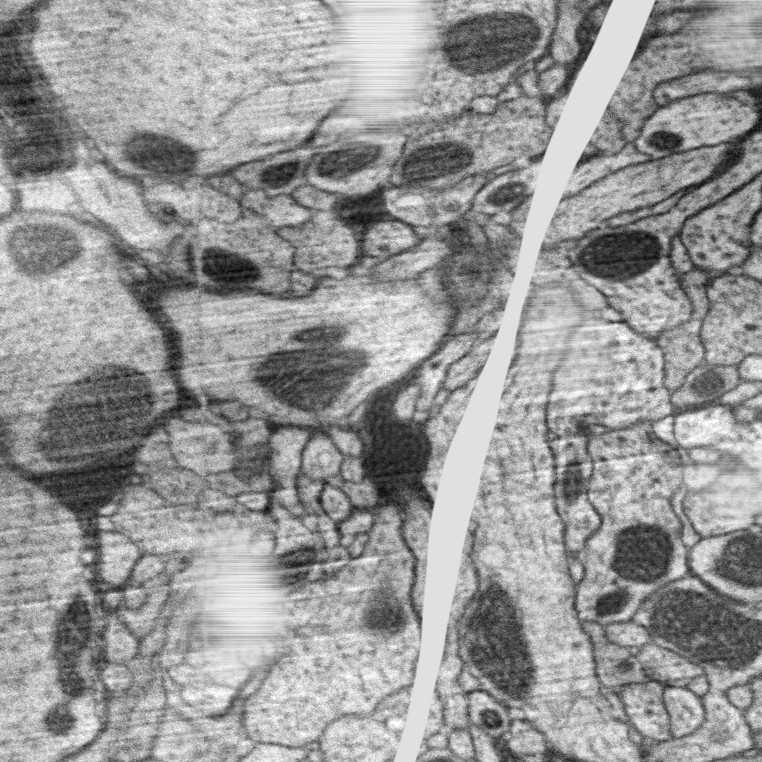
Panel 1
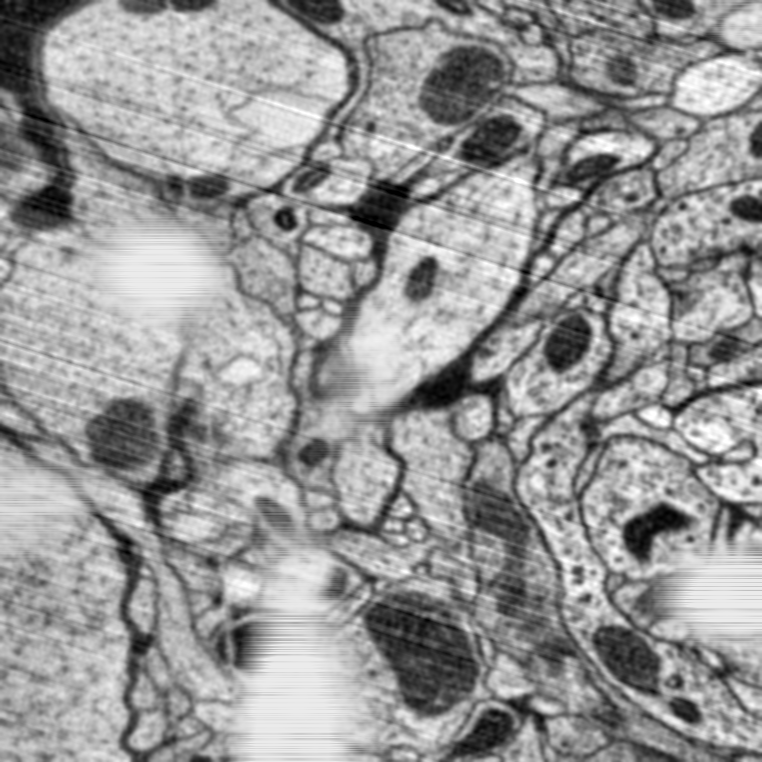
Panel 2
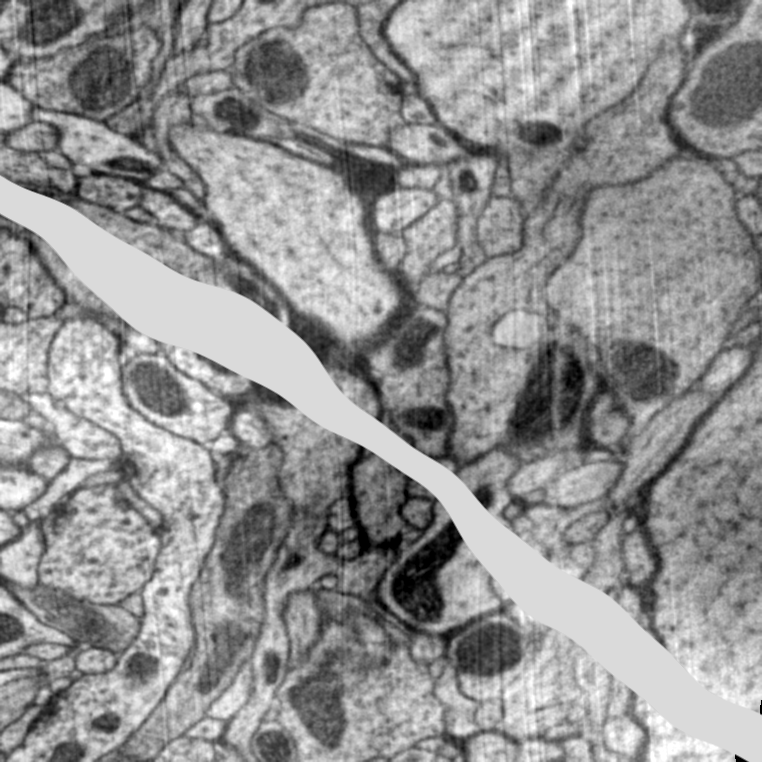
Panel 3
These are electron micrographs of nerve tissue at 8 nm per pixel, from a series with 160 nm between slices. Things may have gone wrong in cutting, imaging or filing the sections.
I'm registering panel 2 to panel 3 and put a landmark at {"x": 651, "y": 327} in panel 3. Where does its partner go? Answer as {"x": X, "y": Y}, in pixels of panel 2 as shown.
{"x": 114, "y": 384}

